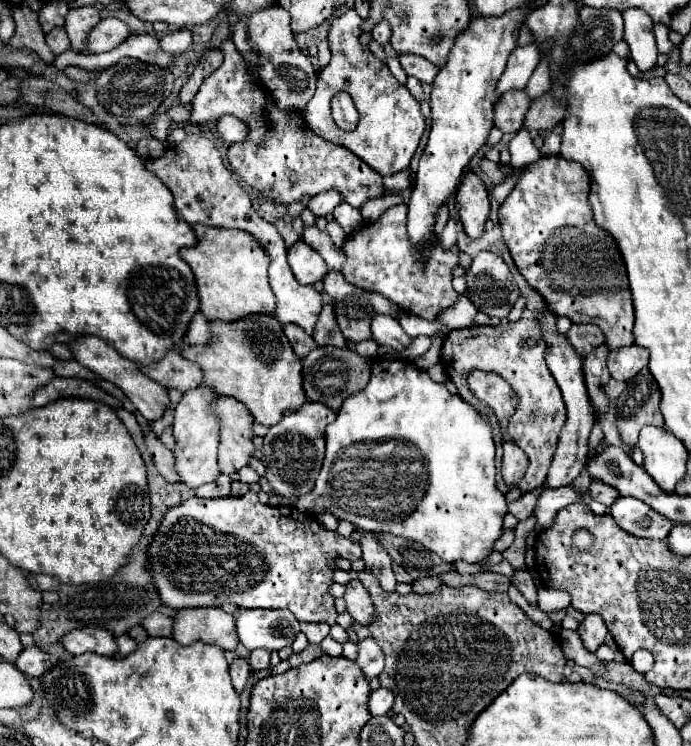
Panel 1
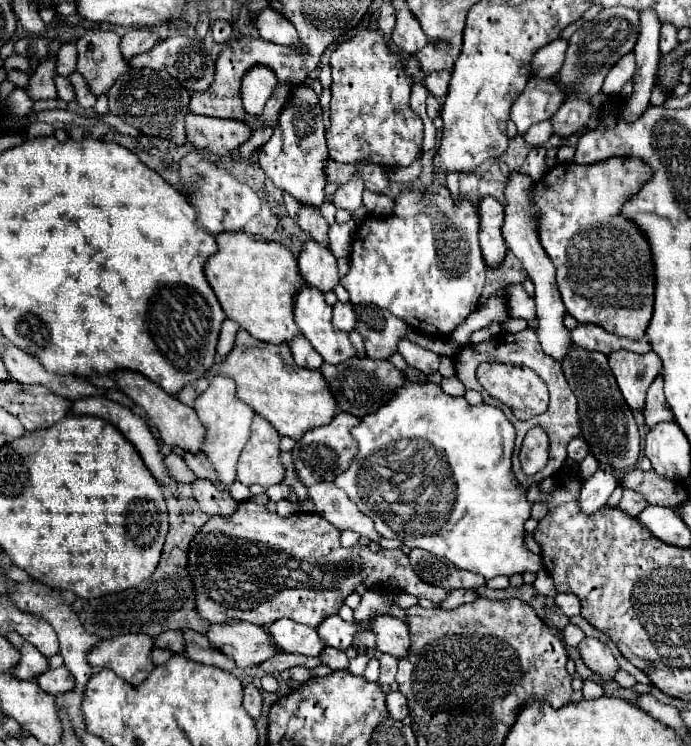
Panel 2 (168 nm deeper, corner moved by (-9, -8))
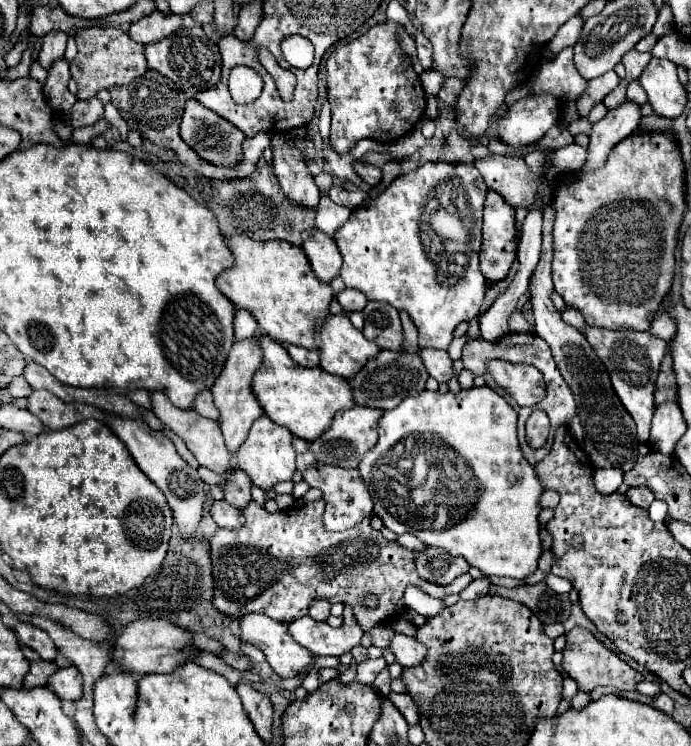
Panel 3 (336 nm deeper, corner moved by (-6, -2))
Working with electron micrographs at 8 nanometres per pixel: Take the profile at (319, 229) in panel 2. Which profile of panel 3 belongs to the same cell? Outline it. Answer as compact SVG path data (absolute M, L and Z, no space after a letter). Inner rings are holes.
M275 133L271 135L271 151L273 169L287 199L303 207L315 209L319 205L321 195L299 149L295 149L295 145L287 145L283 133Z

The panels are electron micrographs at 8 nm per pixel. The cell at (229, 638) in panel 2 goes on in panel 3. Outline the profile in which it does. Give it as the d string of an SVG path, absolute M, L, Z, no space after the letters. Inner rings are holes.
M249 613L249 615L241 617L241 639L255 645L255 647L259 647L265 653L265 659L269 661L269 665L273 667L273 671L279 677L297 677L299 673L311 669L313 663L315 663L315 655L309 649L303 649L303 645L299 645L287 633L285 623L271 621L271 617L261 615L261 613Z

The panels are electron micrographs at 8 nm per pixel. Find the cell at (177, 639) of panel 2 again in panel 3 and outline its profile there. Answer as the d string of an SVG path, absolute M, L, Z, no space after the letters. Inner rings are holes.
M193 633L193 645L195 645L197 649L207 651L207 653L213 653L213 655L217 655L217 657L221 657L221 655L227 651L221 641L215 641L215 639L211 639L211 637L203 635L203 633Z

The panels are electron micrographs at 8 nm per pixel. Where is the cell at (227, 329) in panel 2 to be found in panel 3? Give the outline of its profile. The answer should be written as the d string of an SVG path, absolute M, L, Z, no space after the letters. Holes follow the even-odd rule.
M239 309L235 313L235 339L245 339L245 337L253 337L255 333L259 333L259 325L255 321L255 317L247 311L247 309Z

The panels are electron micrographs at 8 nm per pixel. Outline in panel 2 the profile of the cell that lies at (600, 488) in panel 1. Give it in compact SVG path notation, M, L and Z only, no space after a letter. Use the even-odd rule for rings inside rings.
M624 489L622 499L620 499L620 503L618 503L618 509L622 509L622 511L624 511L626 515L630 515L630 517L636 517L646 505L648 505L648 503L646 503L646 499L644 499L642 495L638 495L638 493L632 491L632 489Z

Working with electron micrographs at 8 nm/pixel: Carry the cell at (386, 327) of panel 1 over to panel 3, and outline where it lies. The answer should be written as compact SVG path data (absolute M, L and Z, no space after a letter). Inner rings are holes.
M421 349L419 351L425 363L425 369L429 371L429 375L433 379L437 379L439 383L447 383L453 377L453 359L449 357L447 351L439 351L439 349Z

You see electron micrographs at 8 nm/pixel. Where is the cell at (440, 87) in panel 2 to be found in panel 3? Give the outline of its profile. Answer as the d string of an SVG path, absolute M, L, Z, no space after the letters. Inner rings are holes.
M449 77L449 79L445 81L445 85L443 85L443 89L439 91L437 97L439 97L445 105L455 107L455 101L457 101L459 93L463 91L463 87L465 87L463 81L459 81L459 79L455 79L455 77Z

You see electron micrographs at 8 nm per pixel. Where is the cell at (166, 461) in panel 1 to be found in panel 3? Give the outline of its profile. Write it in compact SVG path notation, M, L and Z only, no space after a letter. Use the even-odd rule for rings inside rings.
M215 501L211 507L211 515L217 527L223 527L223 529L237 529L243 525L243 513L231 507L227 501Z

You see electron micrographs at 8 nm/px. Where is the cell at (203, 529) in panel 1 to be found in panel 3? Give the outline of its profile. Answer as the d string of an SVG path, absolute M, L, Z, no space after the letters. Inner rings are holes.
M319 499L301 509L267 513L251 501L243 509L247 519L243 527L233 531L219 529L211 541L215 607L225 615L265 613L275 621L291 623L307 615L315 597L325 597L331 603L349 603L363 631L371 631L375 625L405 611L403 591L407 585L415 585L435 599L445 599L451 593L461 593L473 581L469 573L447 587L423 581L415 569L415 551L387 541L371 527L371 517L349 531L329 533L323 529L323 509L325 501ZM367 593L379 597L379 607L373 611L361 605Z

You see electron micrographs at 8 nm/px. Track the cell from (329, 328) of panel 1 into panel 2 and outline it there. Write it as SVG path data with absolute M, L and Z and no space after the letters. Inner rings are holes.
M336 303L334 317L332 317L334 329L342 331L342 333L350 333L354 329L354 323L356 323L356 317L354 317L352 303Z

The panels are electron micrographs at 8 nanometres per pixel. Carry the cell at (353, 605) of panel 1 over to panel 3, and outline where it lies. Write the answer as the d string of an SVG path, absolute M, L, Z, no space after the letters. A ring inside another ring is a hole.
M401 633L393 635L389 649L395 653L397 661L403 667L415 667L415 665L419 665L423 661L423 655L427 655L427 647L425 645L421 645L417 639L401 635Z

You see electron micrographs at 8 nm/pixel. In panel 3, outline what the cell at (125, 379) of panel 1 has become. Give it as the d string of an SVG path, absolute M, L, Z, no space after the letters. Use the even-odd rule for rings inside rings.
M151 393L151 403L153 403L153 413L175 433L179 435L185 445L189 447L189 451L197 457L199 465L201 467L207 467L219 475L227 475L227 469L235 469L235 453L231 453L227 447L225 447L225 441L223 441L223 433L219 429L219 423L217 421L211 421L211 419L205 419L201 417L199 413L195 411L183 411L175 405L171 405L169 397L165 393Z

